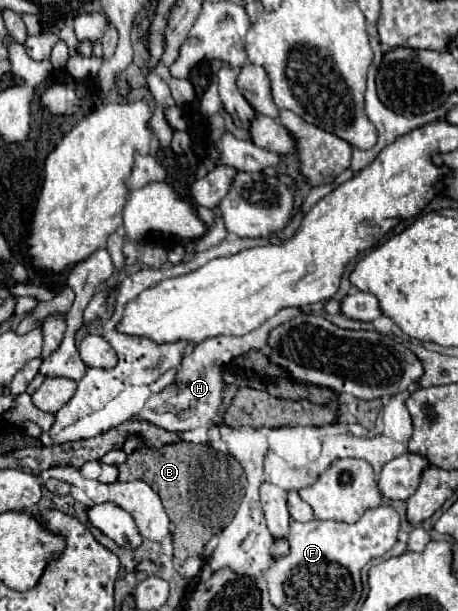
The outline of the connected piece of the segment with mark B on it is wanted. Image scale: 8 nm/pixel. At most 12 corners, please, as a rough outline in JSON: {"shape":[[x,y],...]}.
{"shape":[[191,442],[137,448],[175,526],[179,560],[233,520],[247,484],[231,454]]}

